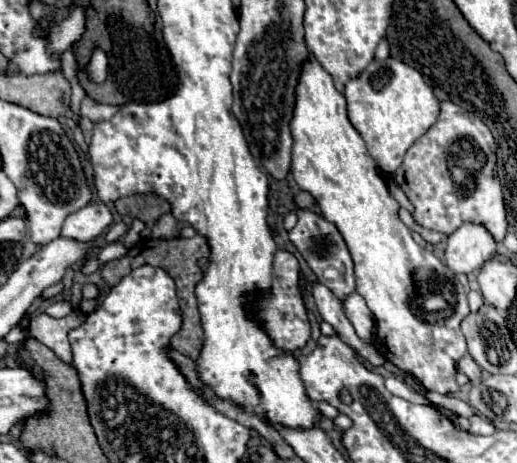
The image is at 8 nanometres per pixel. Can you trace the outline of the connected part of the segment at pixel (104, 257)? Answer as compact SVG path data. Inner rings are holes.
M112 242L112 244L106 244L104 250L100 252L100 262L110 262L110 260L116 260L116 258L122 258L128 250L124 248L122 242Z

